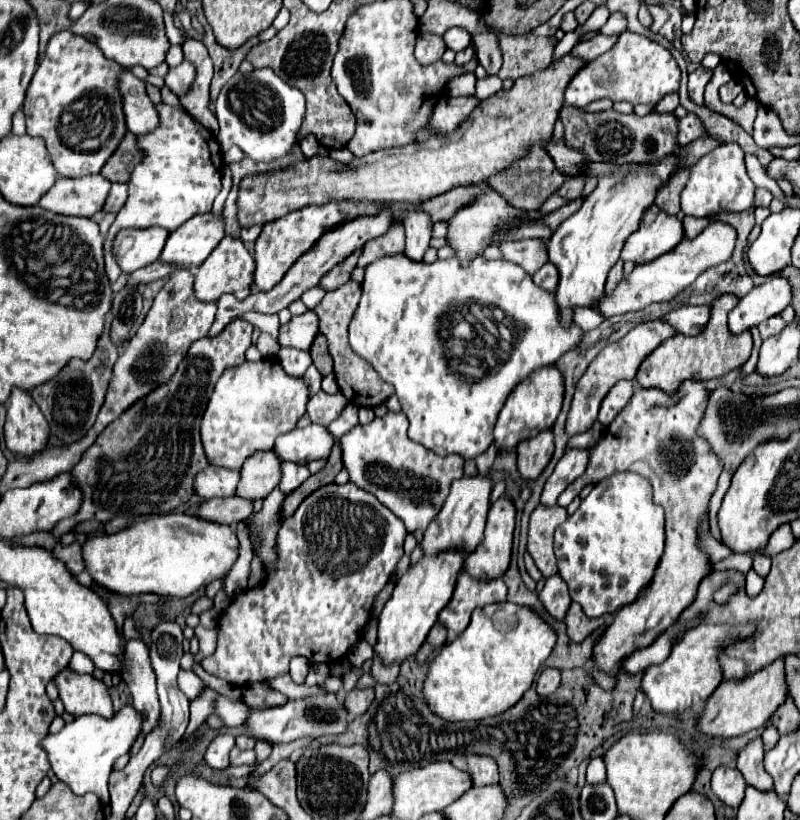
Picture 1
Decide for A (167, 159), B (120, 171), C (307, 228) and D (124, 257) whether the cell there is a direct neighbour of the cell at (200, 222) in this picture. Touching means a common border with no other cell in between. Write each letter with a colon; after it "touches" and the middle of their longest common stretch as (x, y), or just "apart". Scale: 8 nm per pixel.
A: touches (189, 219)
B: apart
C: apart
D: touches (164, 245)

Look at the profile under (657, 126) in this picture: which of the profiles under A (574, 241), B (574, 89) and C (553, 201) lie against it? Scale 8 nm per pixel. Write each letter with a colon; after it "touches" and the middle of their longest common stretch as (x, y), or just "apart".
A: touches (662, 158)
B: touches (574, 106)
C: apart

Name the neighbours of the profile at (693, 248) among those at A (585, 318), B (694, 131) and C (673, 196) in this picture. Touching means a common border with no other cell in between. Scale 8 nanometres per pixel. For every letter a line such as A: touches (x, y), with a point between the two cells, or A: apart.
A: touches (601, 312)
B: apart
C: apart

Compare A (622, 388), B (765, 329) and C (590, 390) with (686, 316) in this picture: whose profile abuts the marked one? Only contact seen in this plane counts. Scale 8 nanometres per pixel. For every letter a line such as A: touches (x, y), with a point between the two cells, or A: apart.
A: apart
B: apart
C: touches (669, 323)

